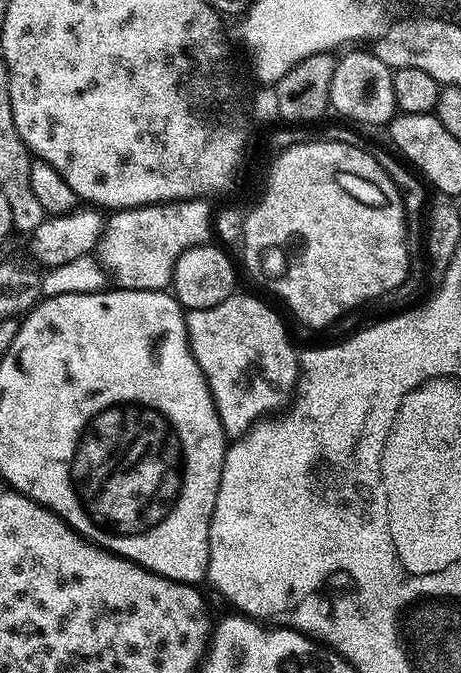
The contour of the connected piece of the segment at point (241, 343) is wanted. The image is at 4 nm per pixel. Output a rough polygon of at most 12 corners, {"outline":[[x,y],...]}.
{"outline":[[256,296],[185,315],[225,437],[287,405],[284,320]]}

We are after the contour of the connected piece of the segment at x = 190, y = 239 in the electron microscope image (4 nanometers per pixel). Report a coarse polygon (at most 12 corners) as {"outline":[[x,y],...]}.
{"outline":[[201,198],[115,211],[97,259],[121,288],[163,291],[211,239]]}

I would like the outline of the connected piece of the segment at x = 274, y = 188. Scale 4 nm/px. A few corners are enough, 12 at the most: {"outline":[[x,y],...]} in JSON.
{"outline":[[289,143],[244,264],[312,328],[408,276],[371,151]]}

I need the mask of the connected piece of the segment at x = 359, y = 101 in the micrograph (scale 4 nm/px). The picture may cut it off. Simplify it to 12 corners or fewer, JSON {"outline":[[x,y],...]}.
{"outline":[[372,50],[334,66],[330,108],[387,125],[398,109],[393,69]]}

